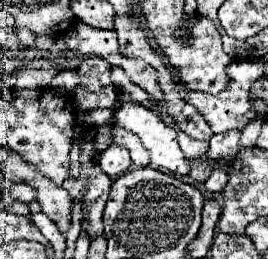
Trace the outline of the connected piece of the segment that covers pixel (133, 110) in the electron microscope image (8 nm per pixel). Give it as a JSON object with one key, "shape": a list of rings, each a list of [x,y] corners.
{"shape":[[[126,104],[116,112],[116,126],[122,126],[142,140],[144,148],[150,152],[152,168],[168,170],[178,176],[186,176],[190,166],[178,146],[176,130],[166,126],[154,112],[138,104]]]}

